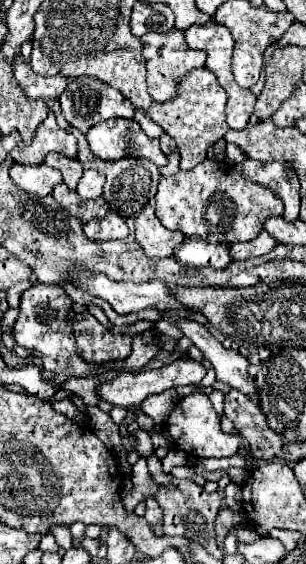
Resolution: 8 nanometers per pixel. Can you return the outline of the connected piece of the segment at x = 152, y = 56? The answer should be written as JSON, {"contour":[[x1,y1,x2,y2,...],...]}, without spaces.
{"contour":[[170,29,168,33,146,33,144,37,140,37,140,41,142,41,142,53,146,59,146,67,148,67,148,75,146,75,148,93,158,103,172,101,178,95,178,85,184,81,184,77,188,77,190,71,202,69,206,65,204,51,190,49,184,41,182,31]]}

